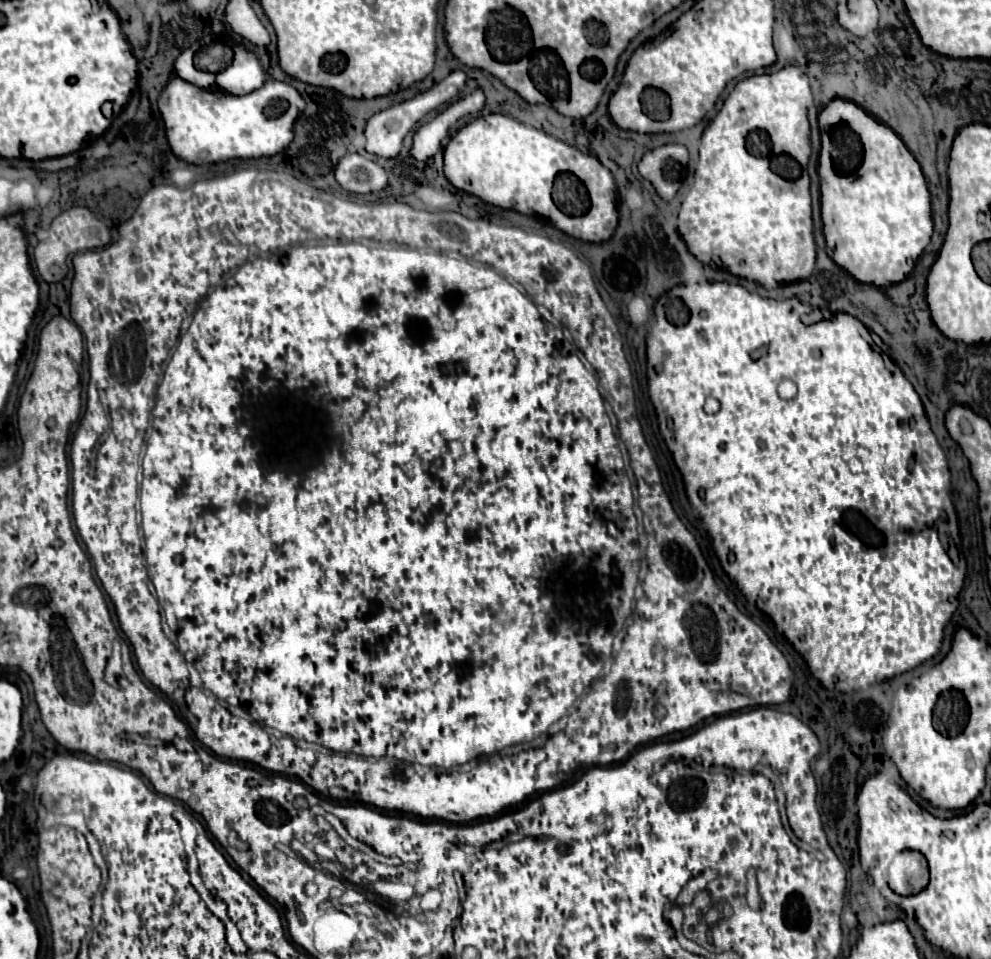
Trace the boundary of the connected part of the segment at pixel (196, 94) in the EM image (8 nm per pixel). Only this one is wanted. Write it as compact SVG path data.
M174 77L164 87L158 109L172 153L186 163L206 165L230 159L272 157L284 151L294 137L292 127L296 117L304 111L304 99L292 85L274 79L268 79L260 89L248 95L236 97L222 91L202 91Z

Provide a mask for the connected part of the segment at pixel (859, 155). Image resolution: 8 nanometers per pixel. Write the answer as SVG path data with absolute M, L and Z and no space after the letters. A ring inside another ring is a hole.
M830 101L818 115L818 123L822 135L822 151L818 161L820 199L826 251L830 259L844 267L858 283L888 287L904 281L930 243L932 235L930 191L918 161L888 125L876 121L852 101Z

